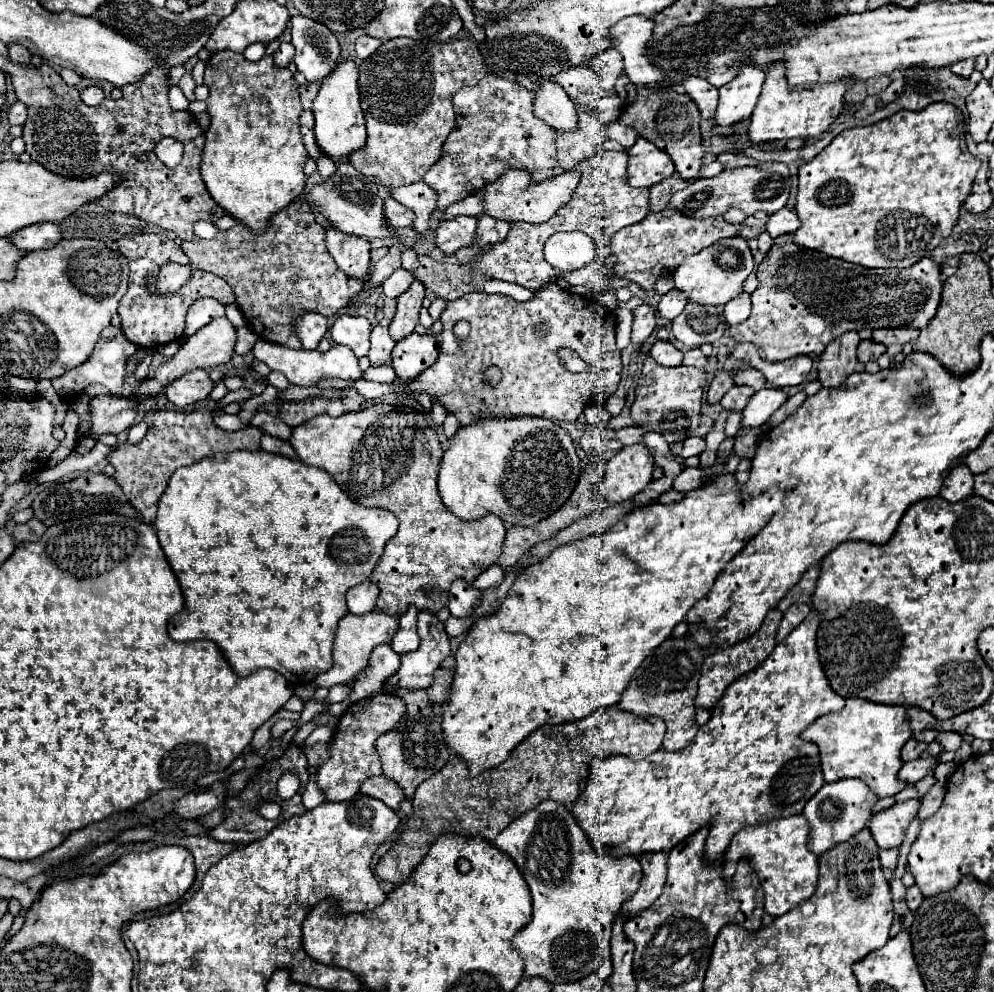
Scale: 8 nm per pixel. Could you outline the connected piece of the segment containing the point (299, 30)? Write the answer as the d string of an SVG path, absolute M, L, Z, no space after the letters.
M295 15L291 19L291 33L297 71L301 71L309 83L319 83L339 61L337 37L325 25L303 15Z

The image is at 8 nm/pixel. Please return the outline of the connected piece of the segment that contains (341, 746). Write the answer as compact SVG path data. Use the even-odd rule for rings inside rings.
M377 693L373 697L357 701L341 715L339 725L335 727L335 735L327 743L329 757L327 761L321 763L321 767L317 767L315 773L315 783L323 791L327 801L347 801L359 791L359 785L365 779L381 775L383 763L379 761L375 741L379 735L391 731L403 715L405 715L405 703L393 693L389 695Z

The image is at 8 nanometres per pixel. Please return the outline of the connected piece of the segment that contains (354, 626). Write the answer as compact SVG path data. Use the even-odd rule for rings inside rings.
M371 611L367 615L353 615L347 613L341 621L339 621L339 629L337 629L337 639L335 639L335 647L333 647L333 667L327 673L319 673L315 677L315 685L317 687L333 687L333 685L345 685L355 681L355 677L361 673L361 669L367 667L369 655L371 651L381 645L381 643L389 643L397 631L397 617L385 615L383 611Z

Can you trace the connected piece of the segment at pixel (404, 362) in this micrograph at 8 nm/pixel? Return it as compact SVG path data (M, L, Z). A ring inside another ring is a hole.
M409 333L393 349L393 369L401 381L419 377L439 355L439 341L433 335Z

